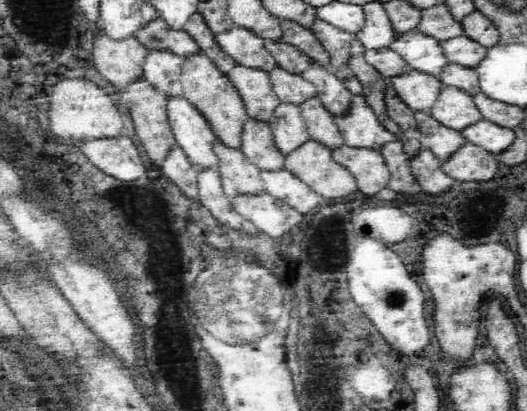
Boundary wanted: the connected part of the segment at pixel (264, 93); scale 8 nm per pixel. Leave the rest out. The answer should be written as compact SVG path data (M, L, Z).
M235 64L227 75L238 90L248 116L269 122L281 104L272 90L270 74L263 69Z

